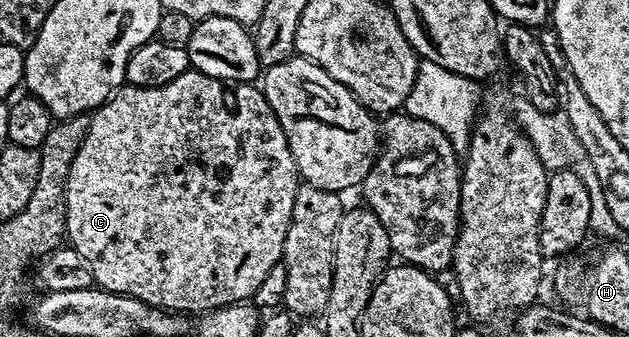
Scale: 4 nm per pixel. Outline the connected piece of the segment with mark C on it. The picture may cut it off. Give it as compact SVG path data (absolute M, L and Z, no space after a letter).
M193 67L187 69L184 75L172 79L172 83L164 83L164 87L148 87L145 89L144 87L136 87L126 83L110 100L105 101L99 109L94 110L88 127L88 135L84 135L84 143L80 143L80 151L76 151L76 155L72 159L72 171L68 175L68 183L66 184L66 235L68 245L69 248L80 251L80 255L84 255L84 259L90 264L90 270L94 276L94 285L99 289L107 289L109 293L128 295L129 297L140 299L152 307L169 309L175 313L185 313L187 315L206 313L209 309L219 309L225 305L246 303L253 298L256 287L260 287L260 282L268 276L268 271L272 271L272 267L276 267L281 262L284 239L288 235L288 227L292 219L292 203L296 203L296 191L299 184L298 168L292 159L292 151L288 147L288 139L284 135L284 127L280 127L280 119L276 119L268 99L257 84L238 83L233 87L227 88L223 82L212 79Z

